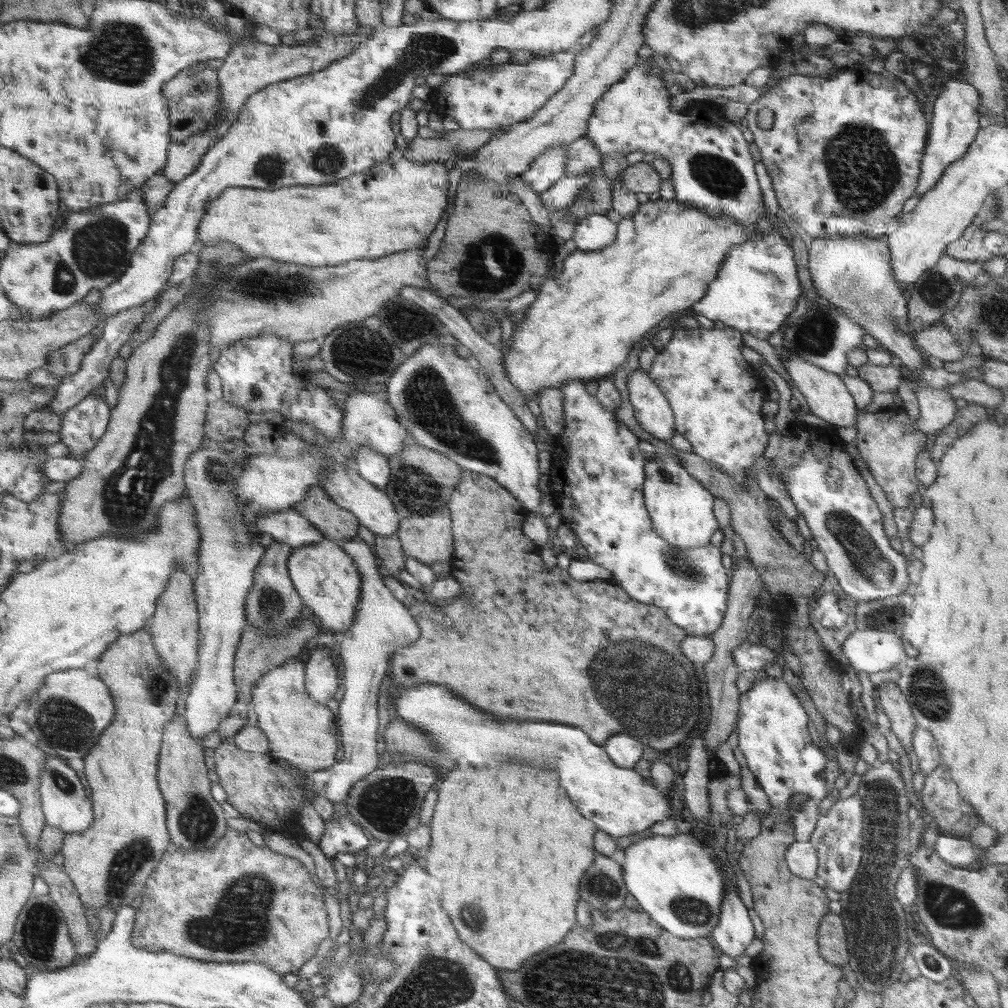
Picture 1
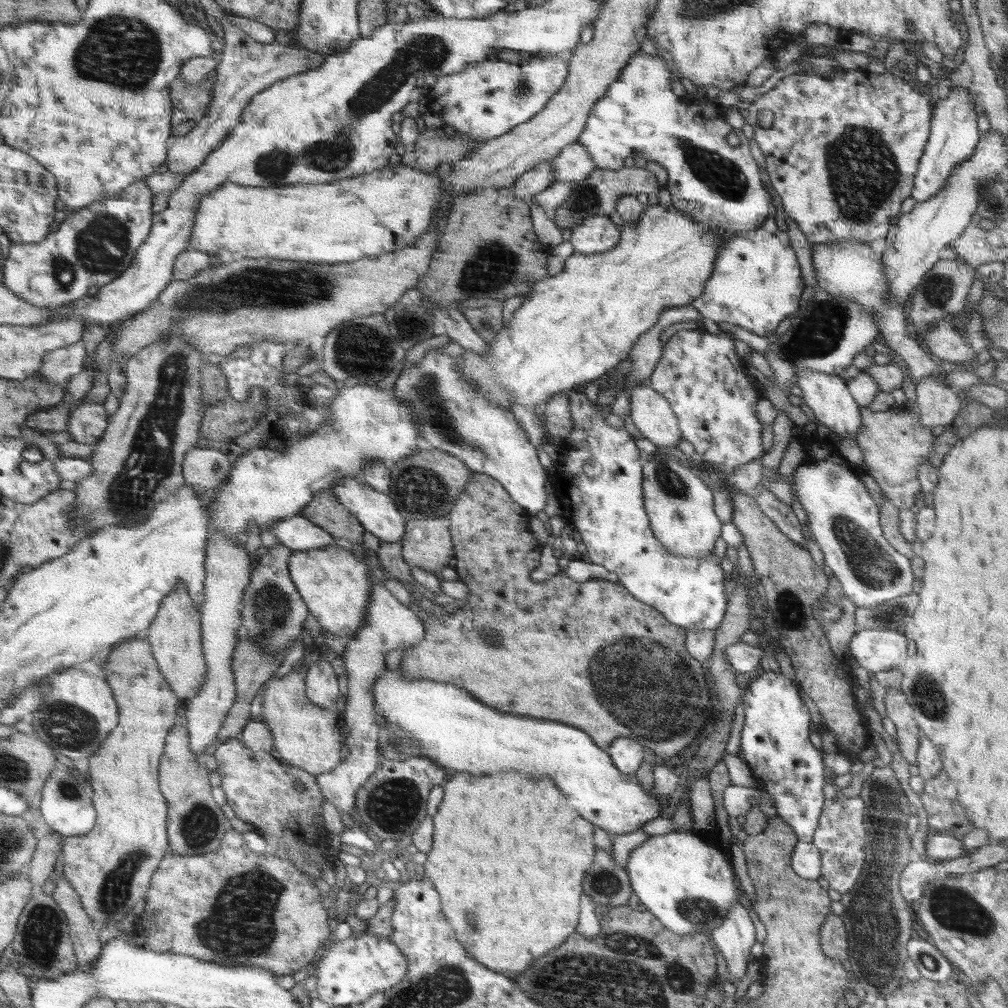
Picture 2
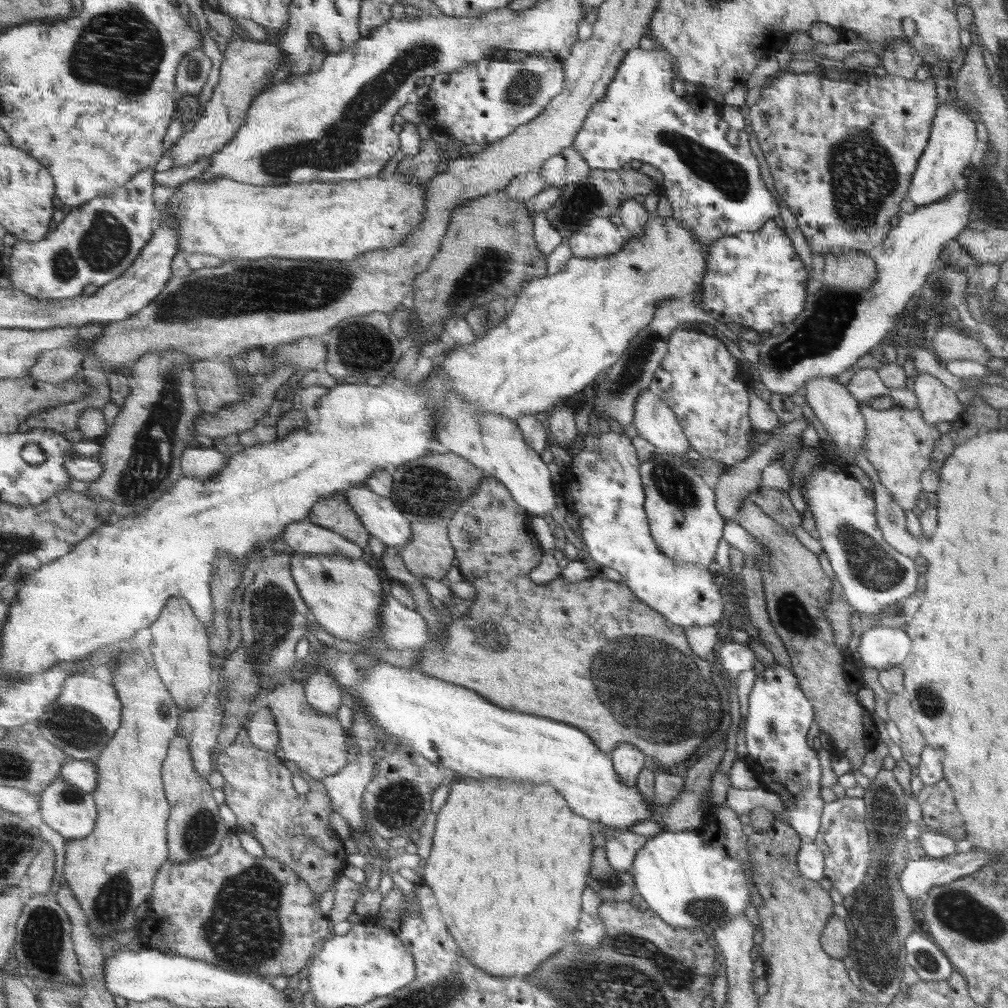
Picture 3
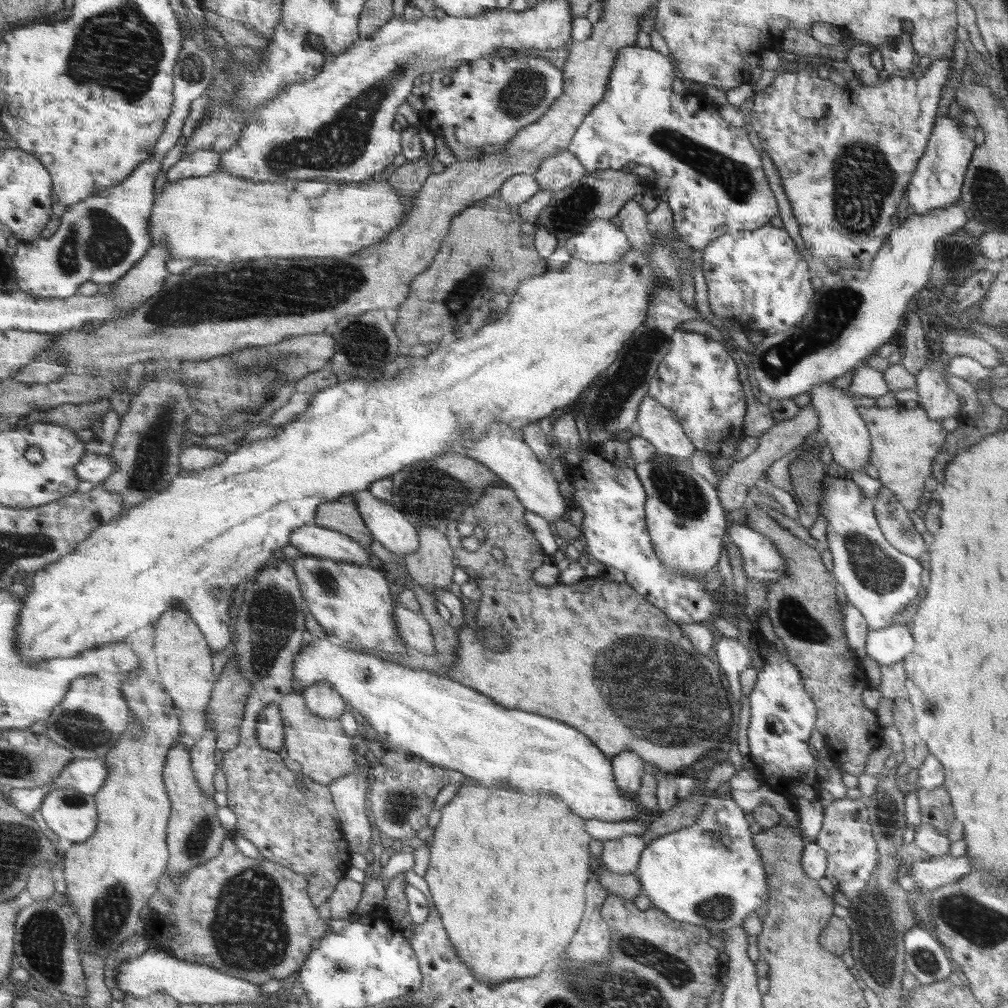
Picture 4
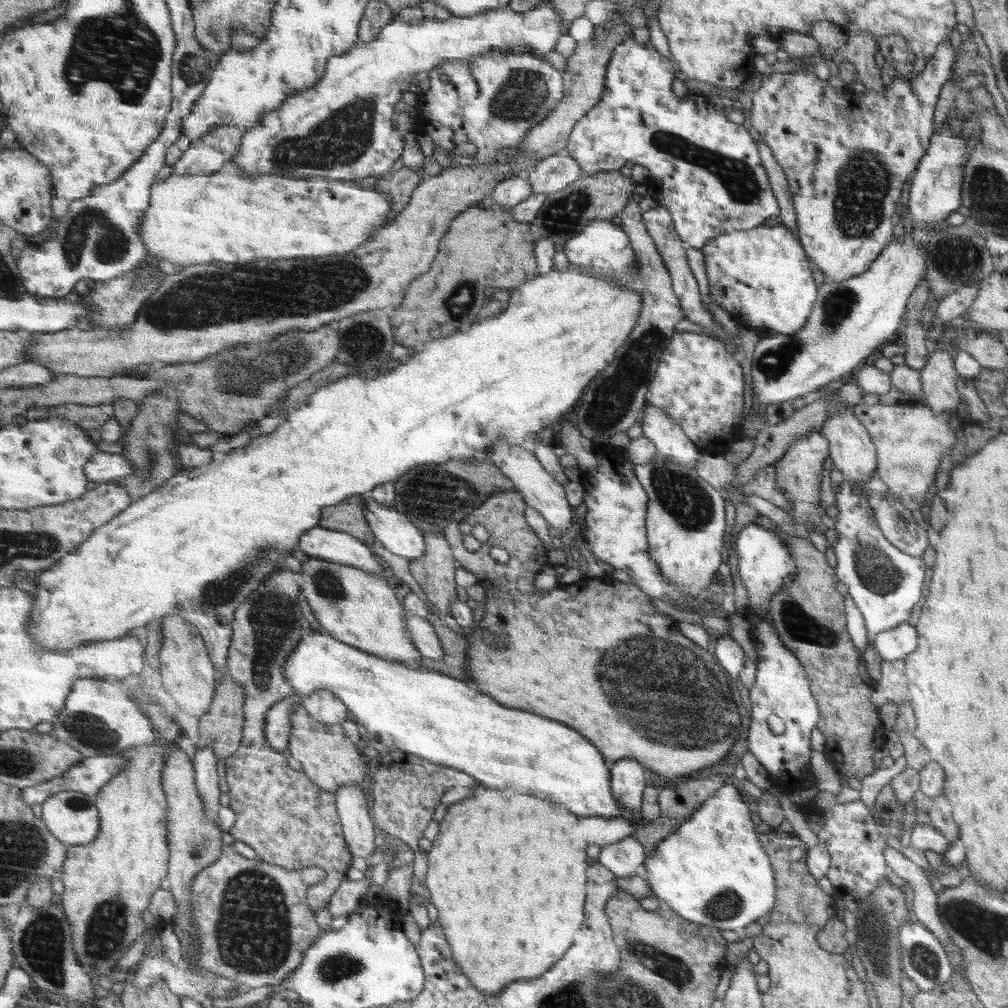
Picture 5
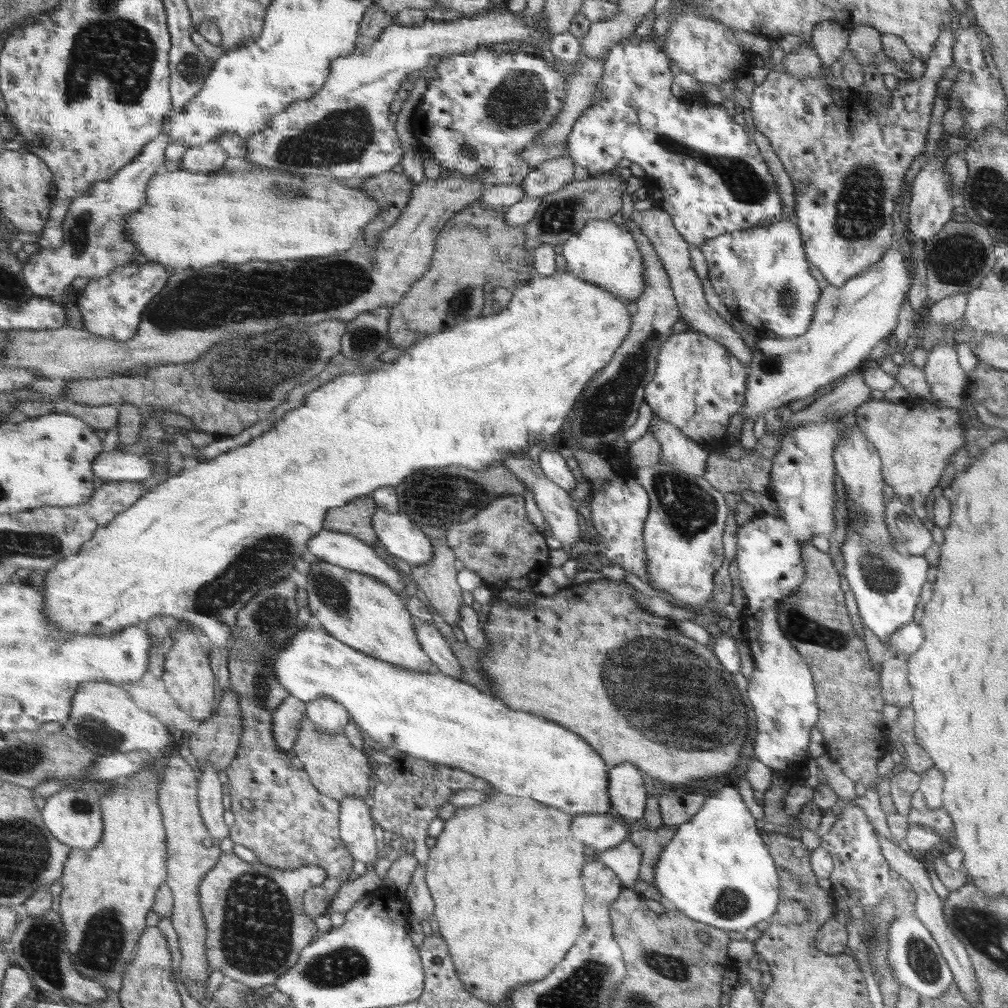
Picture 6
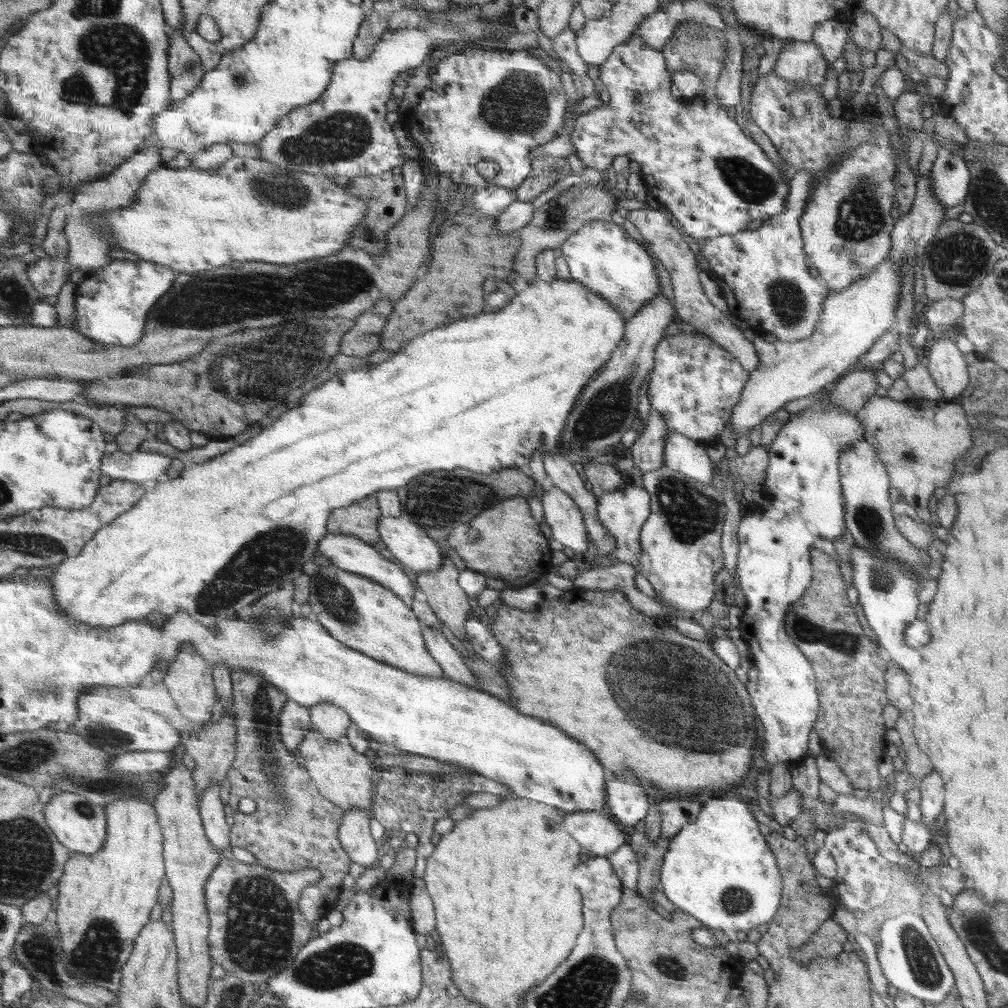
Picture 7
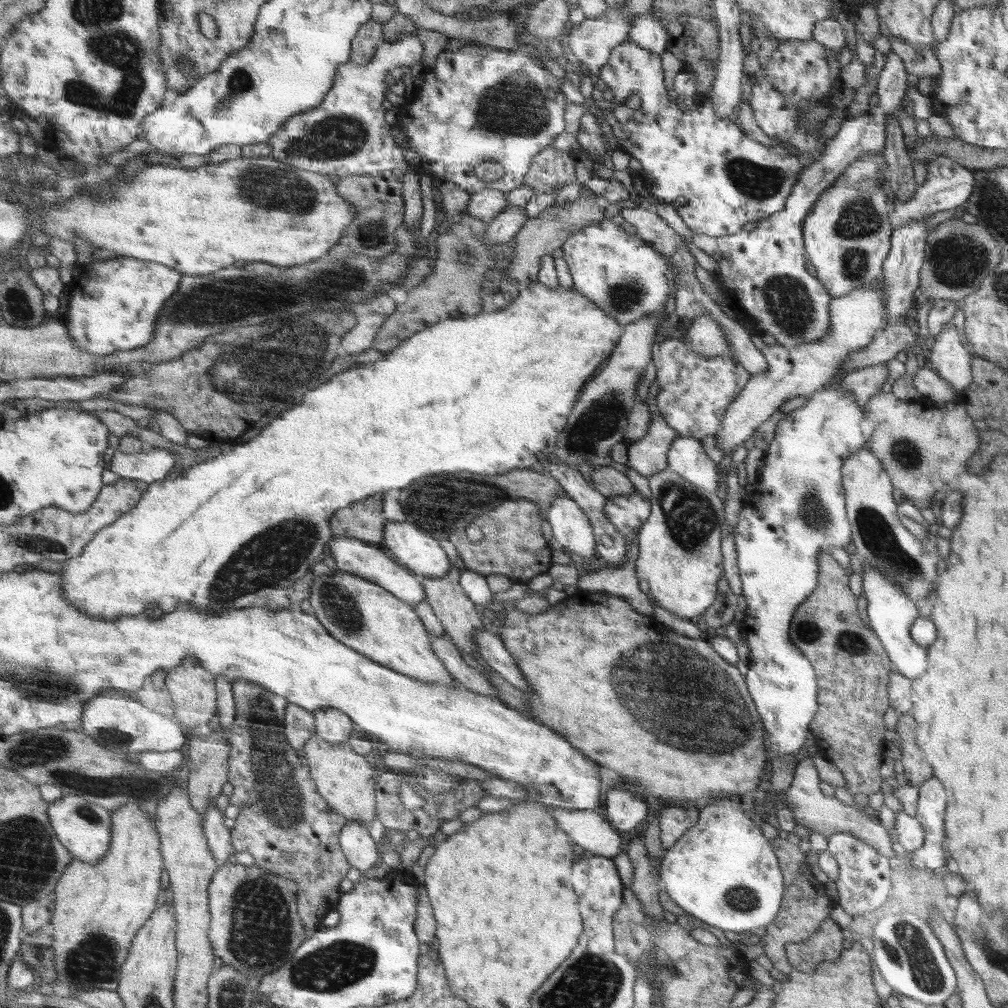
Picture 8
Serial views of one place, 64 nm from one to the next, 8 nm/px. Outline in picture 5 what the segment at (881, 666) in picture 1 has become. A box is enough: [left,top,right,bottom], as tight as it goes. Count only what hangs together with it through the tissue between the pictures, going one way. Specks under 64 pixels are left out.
[870,622,920,661]

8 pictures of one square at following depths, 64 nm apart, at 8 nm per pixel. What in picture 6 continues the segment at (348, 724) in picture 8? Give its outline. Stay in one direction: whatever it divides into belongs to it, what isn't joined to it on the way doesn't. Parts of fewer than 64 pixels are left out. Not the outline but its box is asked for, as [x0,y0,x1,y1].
[305,695,351,736]

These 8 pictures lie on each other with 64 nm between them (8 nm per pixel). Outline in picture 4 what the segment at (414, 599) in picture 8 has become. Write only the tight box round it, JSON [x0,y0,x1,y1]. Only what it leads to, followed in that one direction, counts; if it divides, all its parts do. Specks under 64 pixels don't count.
[289,523,369,565]

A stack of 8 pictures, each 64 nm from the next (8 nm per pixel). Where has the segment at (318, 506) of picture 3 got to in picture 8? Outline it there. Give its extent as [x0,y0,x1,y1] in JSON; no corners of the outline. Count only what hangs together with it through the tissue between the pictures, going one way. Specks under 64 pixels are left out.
[330,493,385,545]

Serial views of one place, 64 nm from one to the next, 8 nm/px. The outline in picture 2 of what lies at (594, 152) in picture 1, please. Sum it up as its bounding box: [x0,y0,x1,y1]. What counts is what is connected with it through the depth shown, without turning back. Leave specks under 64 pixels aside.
[551,142,596,182]

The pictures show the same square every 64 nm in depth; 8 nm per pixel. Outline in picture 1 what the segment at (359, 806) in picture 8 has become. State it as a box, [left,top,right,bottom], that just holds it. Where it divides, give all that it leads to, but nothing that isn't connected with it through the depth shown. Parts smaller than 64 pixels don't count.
[250,658,338,773]

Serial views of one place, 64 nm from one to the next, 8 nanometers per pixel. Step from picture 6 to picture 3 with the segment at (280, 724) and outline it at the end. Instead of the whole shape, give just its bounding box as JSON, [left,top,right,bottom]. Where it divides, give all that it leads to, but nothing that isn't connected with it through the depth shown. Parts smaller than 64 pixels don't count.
[246,708,279,752]

